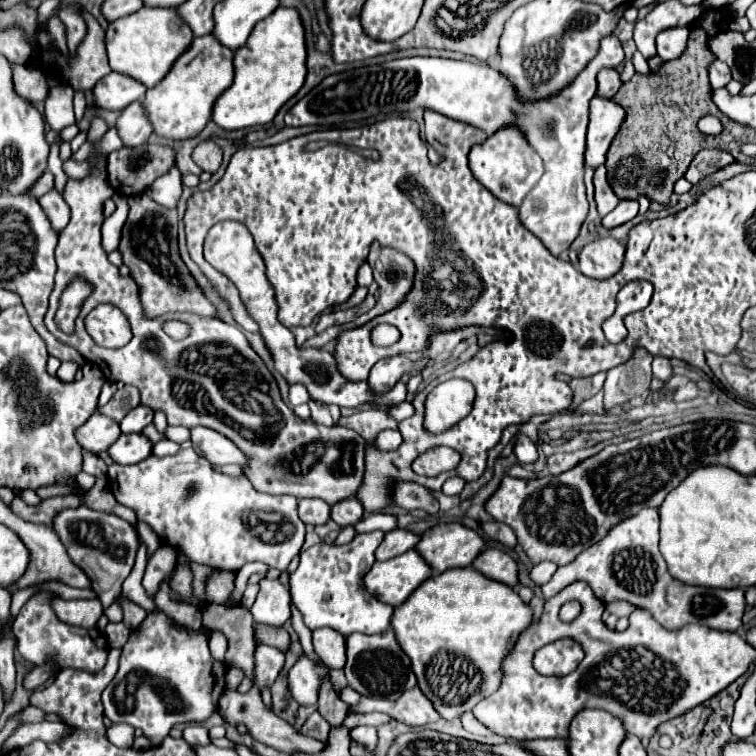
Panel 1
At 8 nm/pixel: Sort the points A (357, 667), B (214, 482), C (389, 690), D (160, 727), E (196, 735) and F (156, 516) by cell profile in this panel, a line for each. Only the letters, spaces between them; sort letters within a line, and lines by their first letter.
A C
B F
D
E

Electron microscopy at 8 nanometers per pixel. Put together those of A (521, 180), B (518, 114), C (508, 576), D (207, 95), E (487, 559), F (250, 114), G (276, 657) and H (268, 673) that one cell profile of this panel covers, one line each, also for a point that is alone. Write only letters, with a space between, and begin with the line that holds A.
A
B
C E
D
F
G H

